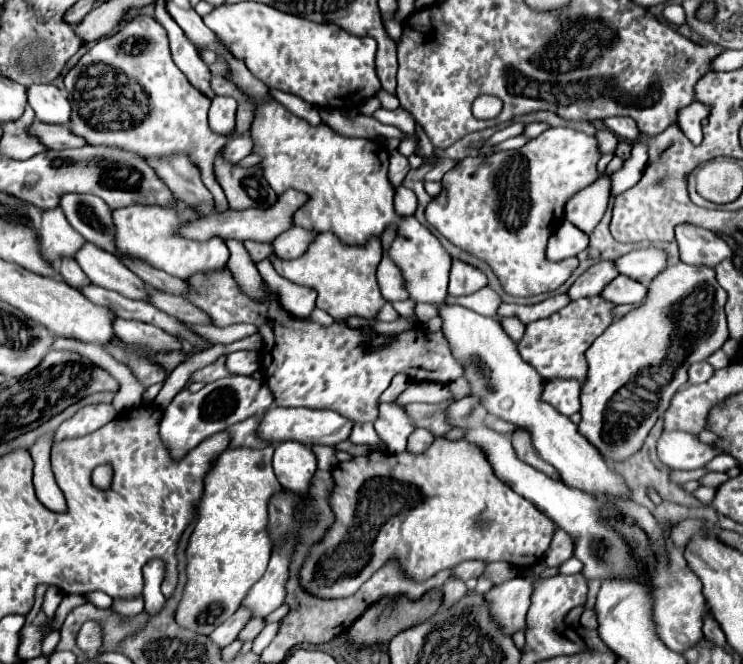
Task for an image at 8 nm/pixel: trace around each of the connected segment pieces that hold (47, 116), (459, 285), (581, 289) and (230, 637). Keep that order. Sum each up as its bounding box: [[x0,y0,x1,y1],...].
[[27,85,71,125],[449,259,487,295],[569,261,619,299],[209,607,251,647]]

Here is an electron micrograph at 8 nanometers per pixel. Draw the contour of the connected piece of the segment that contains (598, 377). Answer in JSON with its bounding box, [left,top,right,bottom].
[579,263,727,461]

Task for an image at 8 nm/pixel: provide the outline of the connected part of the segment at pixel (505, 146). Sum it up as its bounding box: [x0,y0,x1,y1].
[491,135,530,153]

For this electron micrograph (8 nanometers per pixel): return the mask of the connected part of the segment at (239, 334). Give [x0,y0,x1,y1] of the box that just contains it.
[184,322,255,345]

